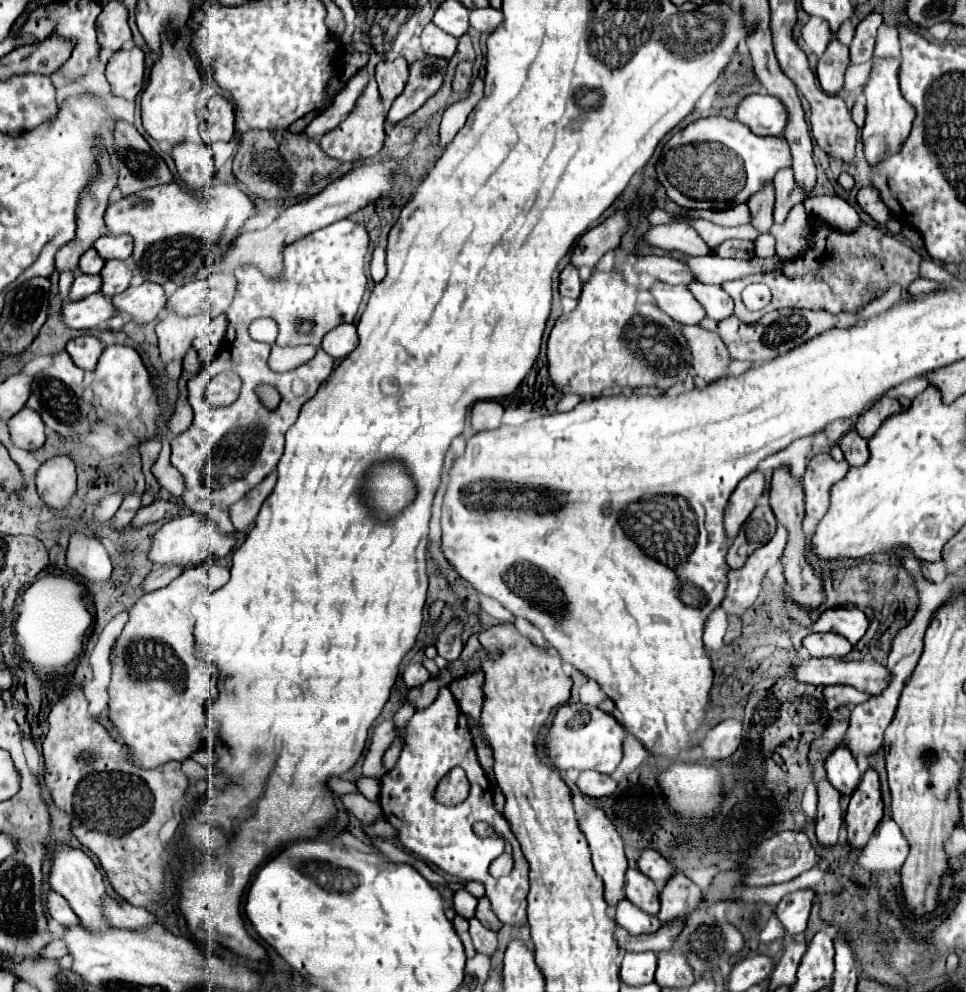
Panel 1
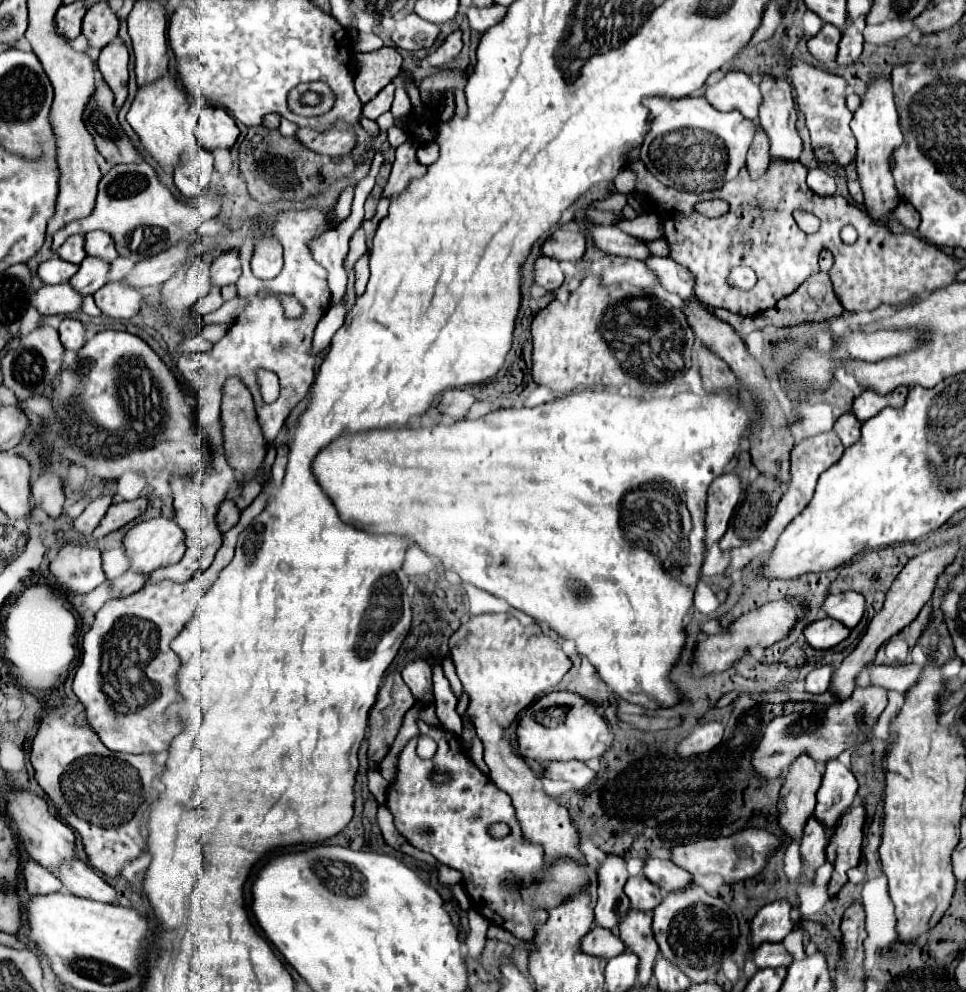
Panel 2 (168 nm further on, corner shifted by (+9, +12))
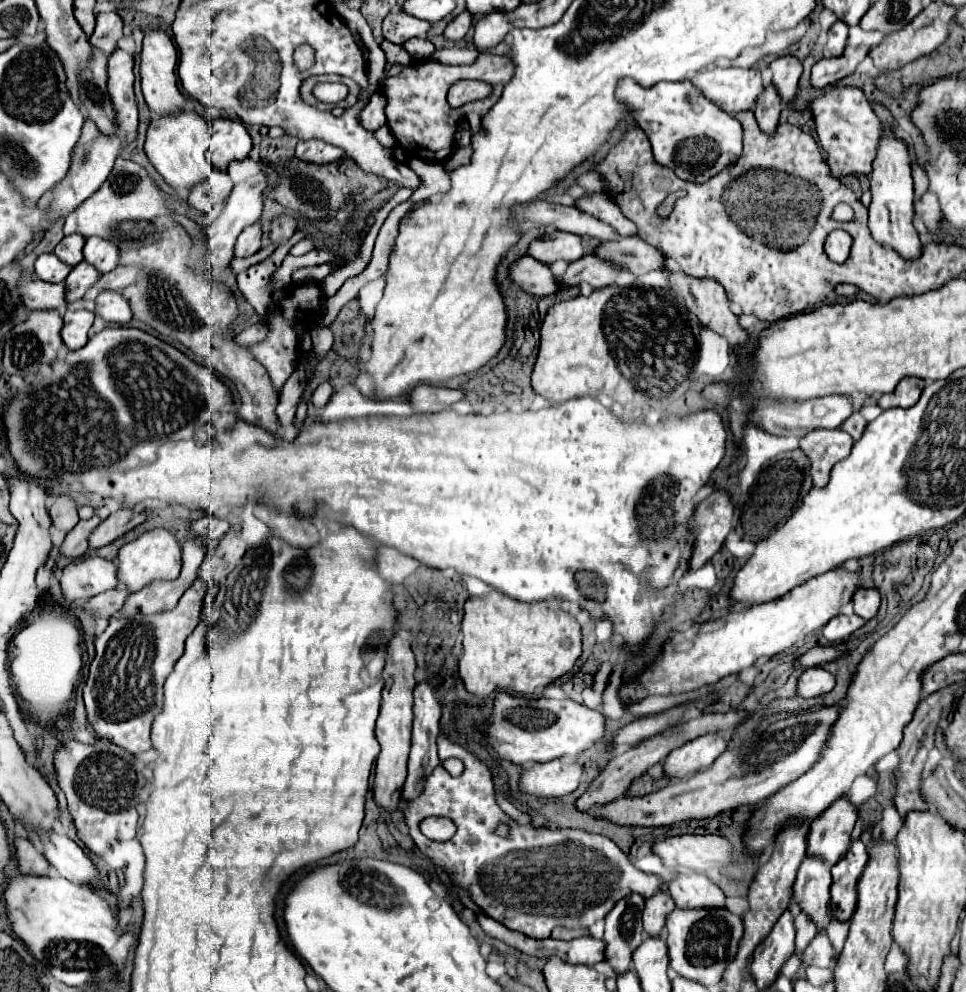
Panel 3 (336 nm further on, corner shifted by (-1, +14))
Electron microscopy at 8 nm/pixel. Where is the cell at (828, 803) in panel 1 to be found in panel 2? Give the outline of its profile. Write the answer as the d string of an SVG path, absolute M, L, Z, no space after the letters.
M811 815L805 823L803 841L801 841L801 857L809 863L809 867L815 871L825 863L825 847L827 847L827 829L815 815Z

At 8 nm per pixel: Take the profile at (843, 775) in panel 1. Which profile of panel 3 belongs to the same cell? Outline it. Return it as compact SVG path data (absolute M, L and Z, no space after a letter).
M837 799L823 815L811 821L807 831L807 857L821 857L833 867L851 845L851 831L857 821L855 807L845 799Z

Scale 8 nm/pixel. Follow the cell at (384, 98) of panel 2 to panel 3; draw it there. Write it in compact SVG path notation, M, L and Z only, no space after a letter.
M377 91L361 111L361 125L365 125L365 129L369 129L371 133L387 123L383 107L385 107L385 97L381 91Z

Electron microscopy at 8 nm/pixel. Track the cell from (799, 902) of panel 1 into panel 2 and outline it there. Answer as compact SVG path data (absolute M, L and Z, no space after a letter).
M777 899L761 907L751 923L753 947L765 941L783 941L793 929L789 911L791 911L791 903L787 899Z

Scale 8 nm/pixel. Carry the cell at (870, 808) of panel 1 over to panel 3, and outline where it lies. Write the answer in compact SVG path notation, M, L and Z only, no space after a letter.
M861 841L851 843L847 855L831 869L833 885L831 885L831 915L837 921L847 921L857 903L857 881L867 865L867 849Z

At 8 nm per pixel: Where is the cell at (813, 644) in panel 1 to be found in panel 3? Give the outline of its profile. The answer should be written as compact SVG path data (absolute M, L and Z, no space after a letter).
M837 615L833 617L825 627L823 627L823 637L831 643L837 641L845 641L853 631L857 631L859 627L863 627L863 619L857 615Z

